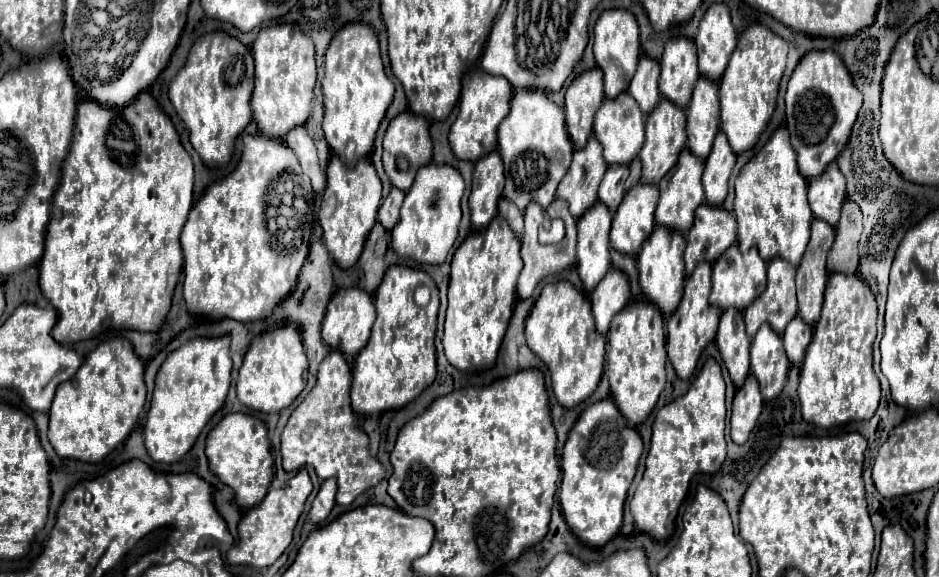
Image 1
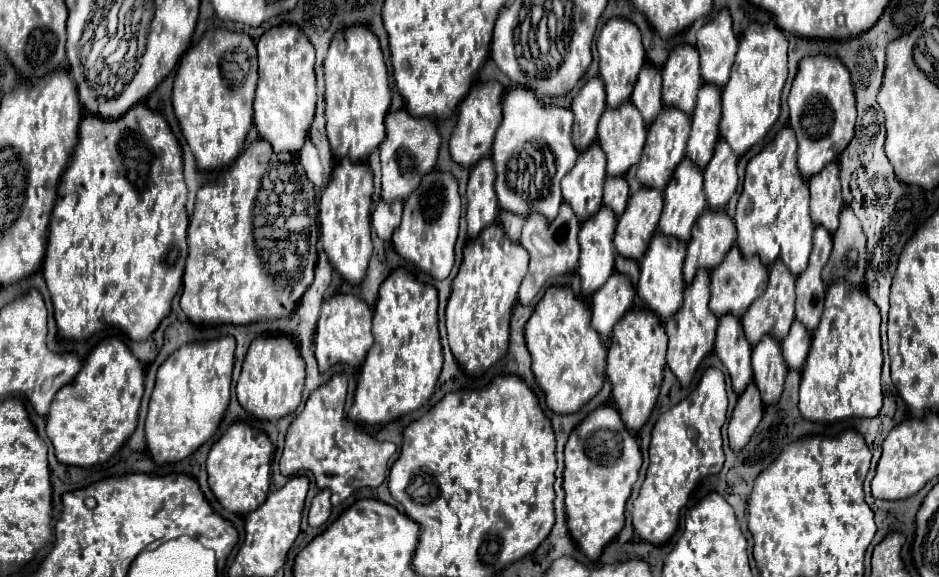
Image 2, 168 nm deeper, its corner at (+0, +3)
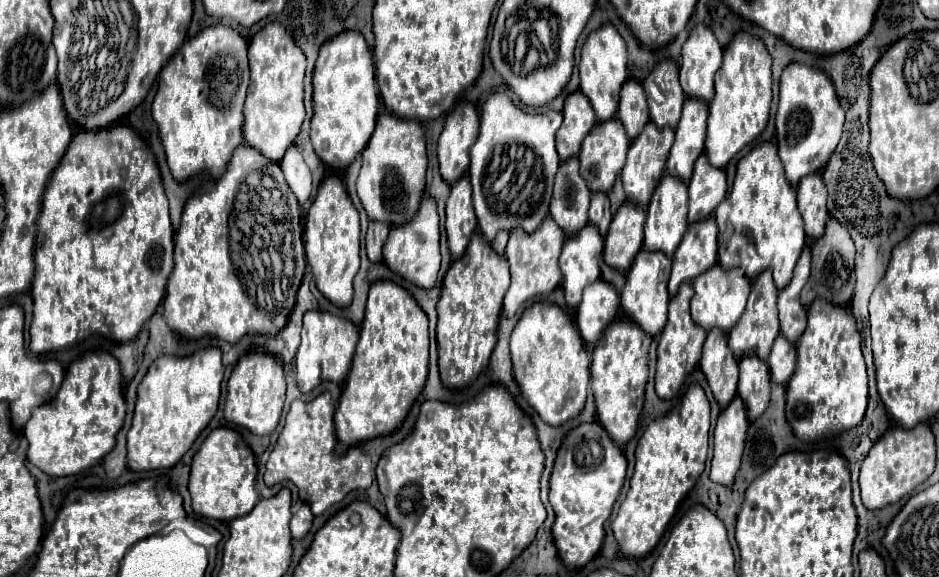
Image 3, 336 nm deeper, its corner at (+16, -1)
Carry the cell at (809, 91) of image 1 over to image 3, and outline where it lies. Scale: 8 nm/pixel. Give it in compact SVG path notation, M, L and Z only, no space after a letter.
M790 63L782 71L780 79L780 103L776 111L776 141L778 155L786 169L786 179L792 187L800 183L802 177L822 171L834 153L844 125L844 109L838 103L836 89L828 75L820 69Z

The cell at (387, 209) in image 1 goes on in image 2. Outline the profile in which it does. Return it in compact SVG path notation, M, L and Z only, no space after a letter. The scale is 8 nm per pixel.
M402 201L380 203L372 213L372 227L376 229L380 239L390 241L392 231L400 225L400 217L402 217Z

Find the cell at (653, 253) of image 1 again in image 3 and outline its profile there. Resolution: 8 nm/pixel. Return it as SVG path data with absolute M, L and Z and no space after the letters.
M642 249L630 267L626 285L622 289L622 309L626 317L632 319L634 323L640 323L640 327L644 327L644 331L648 331L648 335L652 337L658 335L664 329L664 323L668 321L670 295L666 285L668 285L670 267L672 267L672 261L664 253Z

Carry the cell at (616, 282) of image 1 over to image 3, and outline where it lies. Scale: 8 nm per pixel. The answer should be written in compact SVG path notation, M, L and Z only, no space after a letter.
M598 279L592 287L586 287L576 315L578 331L586 343L596 343L600 339L606 325L614 319L618 305L620 297L612 283Z

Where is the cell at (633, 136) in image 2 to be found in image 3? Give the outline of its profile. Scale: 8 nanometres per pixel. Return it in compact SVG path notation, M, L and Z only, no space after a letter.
M618 119L596 123L596 127L584 139L582 151L578 155L578 159L580 159L580 175L588 183L590 191L604 191L604 193L608 193L612 189L616 177L620 175L620 171L622 171L622 167L626 163L628 147L630 147L630 139L626 137L626 131L624 131L624 127L620 125Z

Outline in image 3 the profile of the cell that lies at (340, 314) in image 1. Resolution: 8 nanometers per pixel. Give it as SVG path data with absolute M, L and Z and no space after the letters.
M306 311L302 327L302 343L294 359L294 373L298 387L304 393L310 393L324 381L332 381L338 385L344 383L350 371L356 343L358 343L358 327L352 321L336 317L328 311Z

